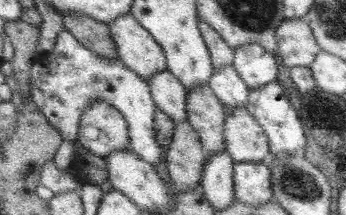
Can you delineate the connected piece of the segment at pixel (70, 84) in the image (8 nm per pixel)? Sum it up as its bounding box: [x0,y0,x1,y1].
[31,30,168,165]

